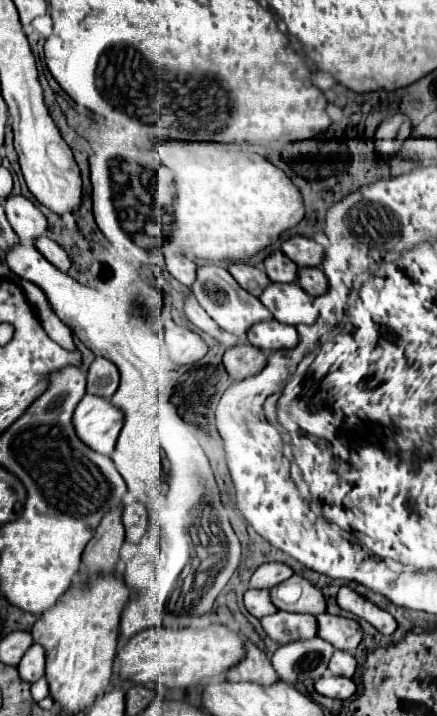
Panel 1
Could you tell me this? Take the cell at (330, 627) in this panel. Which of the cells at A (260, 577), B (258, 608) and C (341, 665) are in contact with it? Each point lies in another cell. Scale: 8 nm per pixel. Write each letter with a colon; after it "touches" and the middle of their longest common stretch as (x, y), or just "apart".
A: apart
B: apart
C: touches (345, 650)

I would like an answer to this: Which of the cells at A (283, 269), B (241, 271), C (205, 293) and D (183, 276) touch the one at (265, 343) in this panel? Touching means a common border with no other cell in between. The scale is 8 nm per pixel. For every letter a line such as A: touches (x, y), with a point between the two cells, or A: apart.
A: apart
B: apart
C: touches (255, 323)
D: apart

